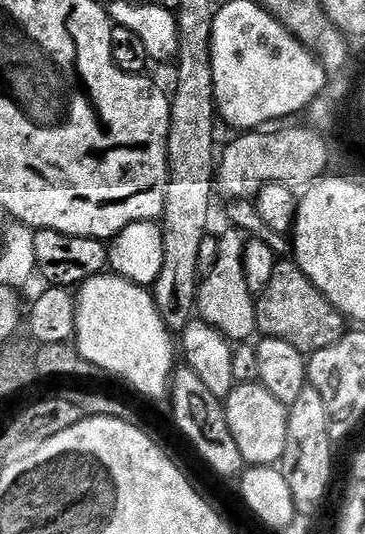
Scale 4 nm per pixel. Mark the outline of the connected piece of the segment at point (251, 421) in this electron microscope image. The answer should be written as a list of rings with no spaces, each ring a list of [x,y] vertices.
[[[243,382],[232,387],[224,399],[223,411],[228,430],[246,465],[273,466],[282,459],[286,448],[288,409],[284,403],[275,400],[265,386]]]

